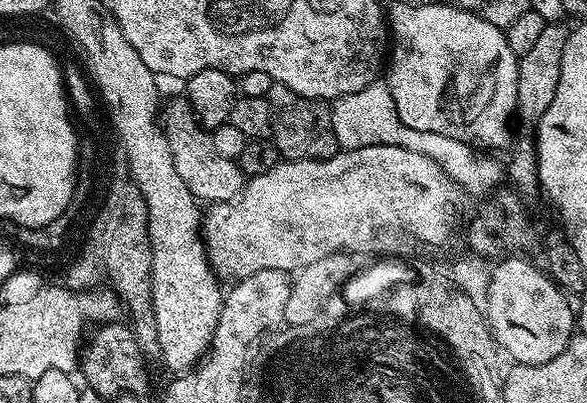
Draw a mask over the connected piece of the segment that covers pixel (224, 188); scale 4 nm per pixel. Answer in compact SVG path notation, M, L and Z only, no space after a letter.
M179 95L168 105L166 102L162 106L161 124L165 139L169 143L169 151L173 151L173 167L177 167L177 175L181 175L185 187L189 187L196 199L203 203L214 203L234 201L239 196L245 184L243 172L239 170L236 162L221 159L221 155L217 155L217 147L213 147L210 132L195 118L193 107L186 96Z

